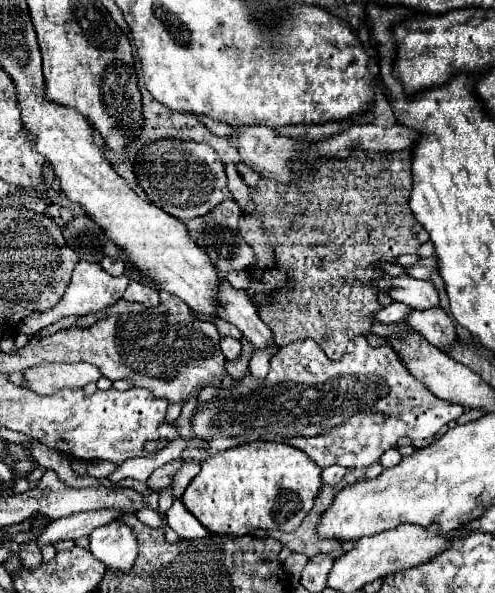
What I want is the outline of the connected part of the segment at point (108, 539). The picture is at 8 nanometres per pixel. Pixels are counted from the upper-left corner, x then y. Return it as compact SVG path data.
M113 520L91 532L91 552L107 568L129 572L139 552L137 536L131 526Z

